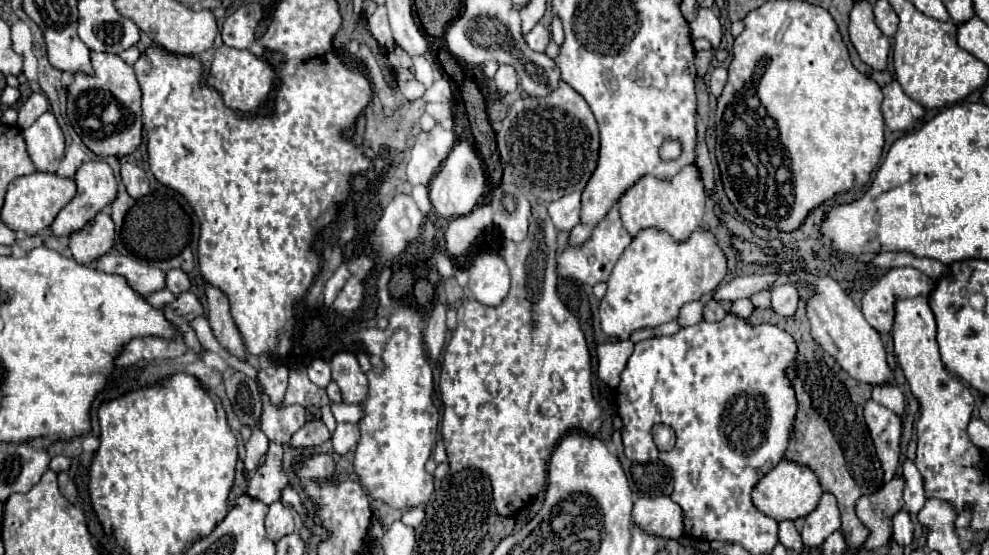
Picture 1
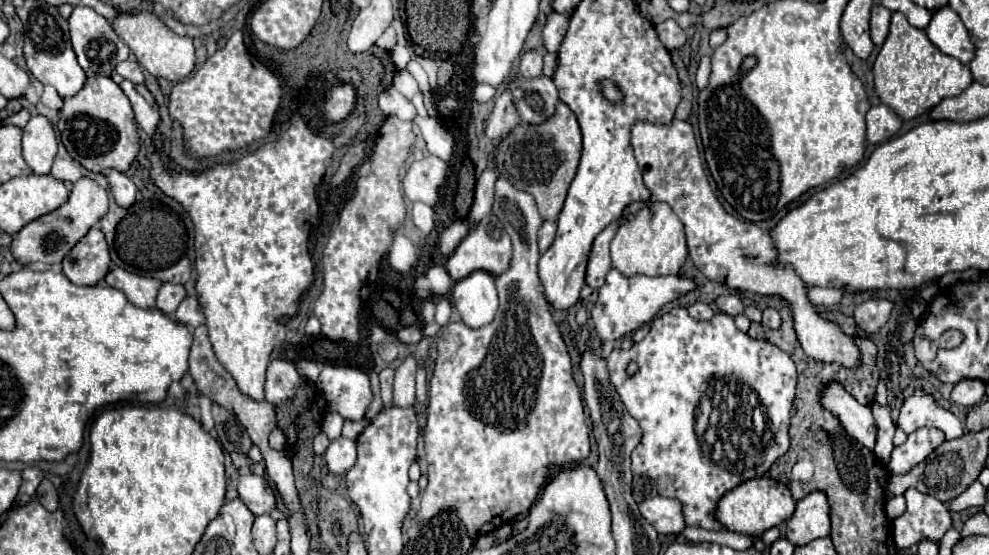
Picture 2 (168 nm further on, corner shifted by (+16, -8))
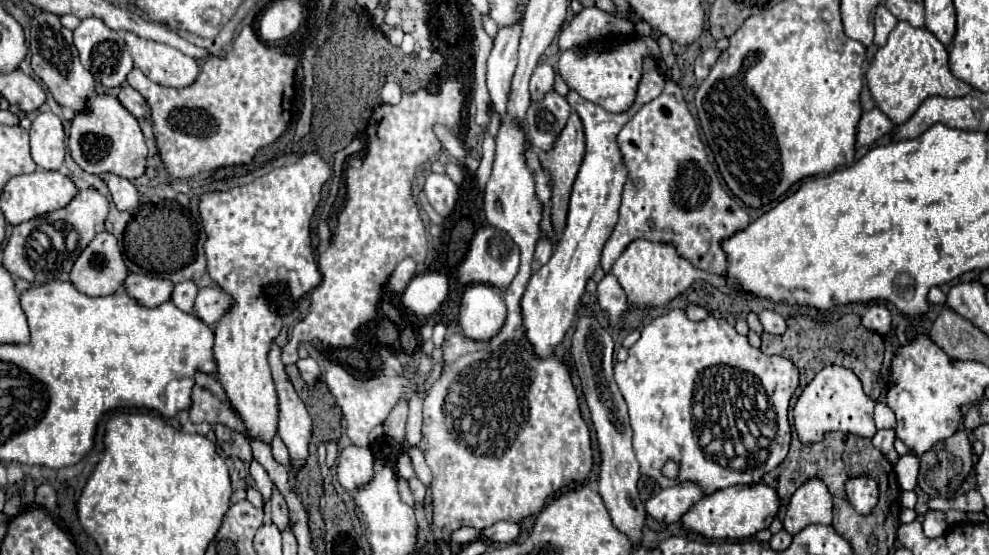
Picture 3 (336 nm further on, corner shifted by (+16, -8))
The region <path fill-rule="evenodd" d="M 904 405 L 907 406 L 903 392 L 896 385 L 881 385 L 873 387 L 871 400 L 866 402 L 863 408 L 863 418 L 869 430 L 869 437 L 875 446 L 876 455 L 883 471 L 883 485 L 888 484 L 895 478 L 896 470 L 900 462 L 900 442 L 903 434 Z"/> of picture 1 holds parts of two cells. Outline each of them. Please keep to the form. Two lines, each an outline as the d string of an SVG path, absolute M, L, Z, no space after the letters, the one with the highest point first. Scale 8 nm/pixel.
M894 384L873 387L871 399L896 412L900 417L904 417L904 414L907 412L907 410L904 411L904 405L907 406L905 396Z
M871 399L864 405L863 418L882 467L883 485L888 484L892 478L895 478L896 470L901 465L900 442L903 434L903 417Z

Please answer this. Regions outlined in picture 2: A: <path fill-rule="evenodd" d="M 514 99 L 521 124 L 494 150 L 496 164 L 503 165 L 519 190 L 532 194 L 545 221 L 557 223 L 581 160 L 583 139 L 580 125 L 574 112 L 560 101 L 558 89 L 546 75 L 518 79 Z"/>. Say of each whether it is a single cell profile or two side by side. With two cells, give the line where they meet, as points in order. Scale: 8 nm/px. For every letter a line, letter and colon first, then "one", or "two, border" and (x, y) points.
A: two, border (560, 101), (551, 116), (544, 122), (539, 124), (521, 122)

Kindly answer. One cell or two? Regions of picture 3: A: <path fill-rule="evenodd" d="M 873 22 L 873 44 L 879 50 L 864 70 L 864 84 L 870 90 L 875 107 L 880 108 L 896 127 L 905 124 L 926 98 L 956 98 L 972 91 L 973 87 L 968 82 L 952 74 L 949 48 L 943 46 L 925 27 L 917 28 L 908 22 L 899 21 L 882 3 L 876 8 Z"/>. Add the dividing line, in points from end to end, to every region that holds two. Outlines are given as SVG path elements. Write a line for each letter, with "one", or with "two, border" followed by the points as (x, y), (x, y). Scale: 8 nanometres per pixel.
A: two, border (898, 20), (889, 32), (884, 44), (879, 47)

